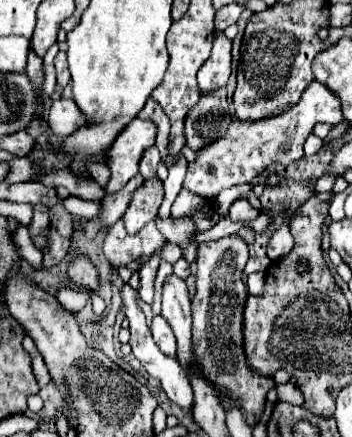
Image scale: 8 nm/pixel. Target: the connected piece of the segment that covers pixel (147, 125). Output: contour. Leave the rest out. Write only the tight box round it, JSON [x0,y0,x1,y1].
[106,119,156,193]

